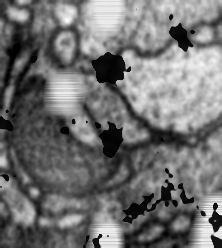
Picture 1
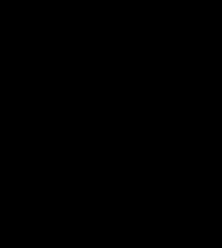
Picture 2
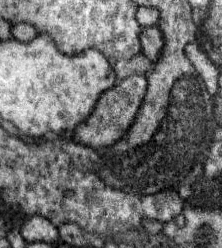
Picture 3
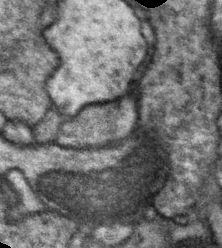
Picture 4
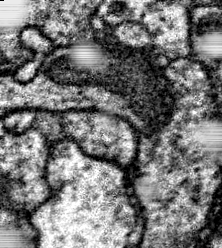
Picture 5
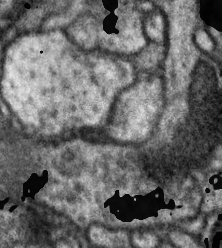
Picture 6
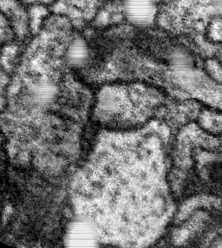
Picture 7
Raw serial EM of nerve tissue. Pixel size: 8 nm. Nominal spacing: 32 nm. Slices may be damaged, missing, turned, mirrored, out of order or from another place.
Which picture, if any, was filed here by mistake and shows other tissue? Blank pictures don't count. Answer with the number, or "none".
none

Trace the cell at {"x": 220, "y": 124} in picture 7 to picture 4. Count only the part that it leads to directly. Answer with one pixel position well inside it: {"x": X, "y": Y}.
{"x": 16, "y": 131}

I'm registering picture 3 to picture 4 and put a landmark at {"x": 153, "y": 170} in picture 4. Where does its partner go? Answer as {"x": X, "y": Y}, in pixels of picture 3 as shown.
{"x": 141, "y": 179}

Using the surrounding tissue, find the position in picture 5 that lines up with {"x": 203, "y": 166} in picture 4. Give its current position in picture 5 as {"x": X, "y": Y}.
{"x": 210, "y": 112}

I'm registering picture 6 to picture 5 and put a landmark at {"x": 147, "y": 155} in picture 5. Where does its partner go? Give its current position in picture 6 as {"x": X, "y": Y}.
{"x": 109, "y": 153}

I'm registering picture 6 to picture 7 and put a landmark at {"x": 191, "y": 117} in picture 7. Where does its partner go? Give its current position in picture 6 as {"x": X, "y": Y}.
{"x": 149, "y": 46}

